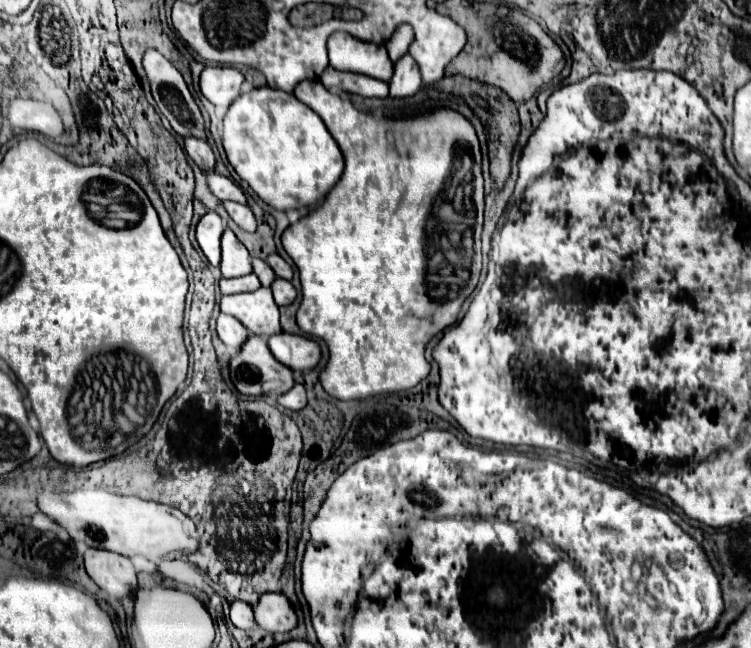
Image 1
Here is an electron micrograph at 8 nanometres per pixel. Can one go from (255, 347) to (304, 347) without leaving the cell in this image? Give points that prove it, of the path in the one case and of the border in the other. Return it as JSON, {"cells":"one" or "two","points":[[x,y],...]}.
{"cells":"two","points":[[267,339],[270,352],[276,357],[276,360],[297,373]]}

